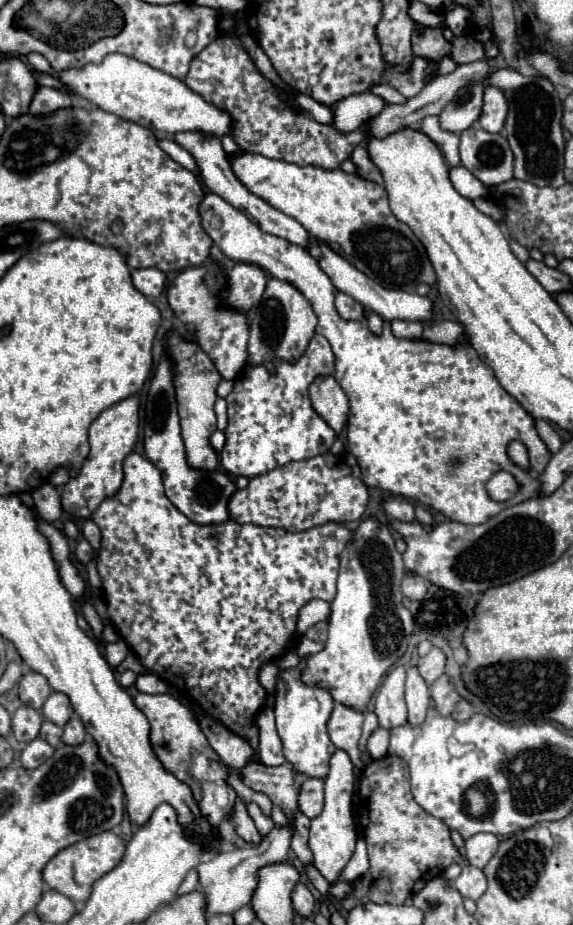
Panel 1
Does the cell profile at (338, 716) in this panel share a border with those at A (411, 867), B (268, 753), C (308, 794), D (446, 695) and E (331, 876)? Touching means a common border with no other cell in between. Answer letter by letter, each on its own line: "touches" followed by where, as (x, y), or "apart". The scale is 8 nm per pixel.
A: touches (361, 772)
B: apart
C: apart
D: apart
E: touches (351, 761)

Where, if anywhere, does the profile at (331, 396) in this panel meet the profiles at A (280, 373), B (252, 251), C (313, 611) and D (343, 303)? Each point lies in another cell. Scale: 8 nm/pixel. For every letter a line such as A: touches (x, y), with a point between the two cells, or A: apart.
A: touches (313, 407)
B: touches (347, 398)
C: apart
D: apart

